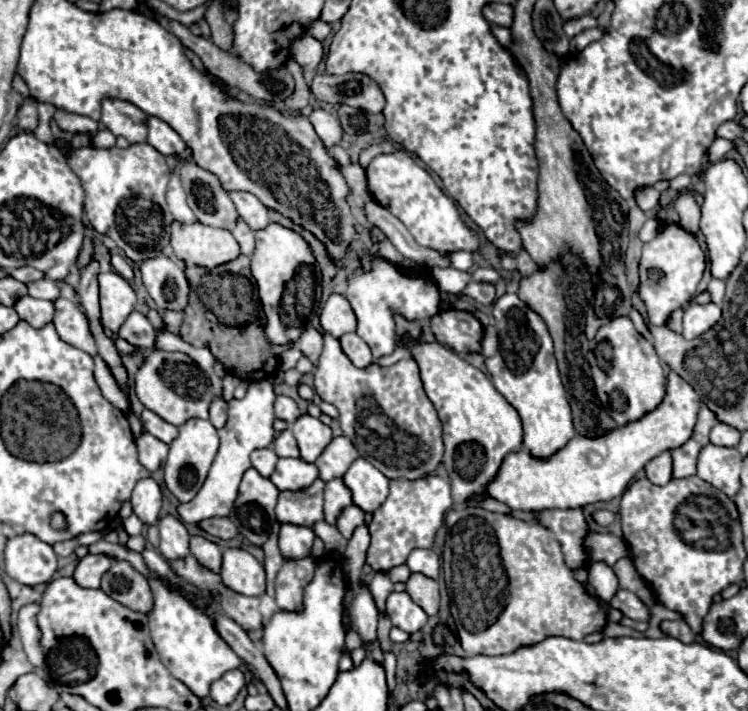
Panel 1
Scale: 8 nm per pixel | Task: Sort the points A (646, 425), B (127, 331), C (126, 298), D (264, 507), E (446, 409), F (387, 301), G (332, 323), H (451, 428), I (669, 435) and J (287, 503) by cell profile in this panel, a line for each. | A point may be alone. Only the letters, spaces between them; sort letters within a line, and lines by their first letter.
A I
B
C
D
E H
F
G
J

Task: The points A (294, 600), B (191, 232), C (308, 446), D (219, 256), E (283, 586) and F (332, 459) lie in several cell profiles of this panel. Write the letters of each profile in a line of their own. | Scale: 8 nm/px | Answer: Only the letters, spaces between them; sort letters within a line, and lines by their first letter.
A E
B D
C
F

